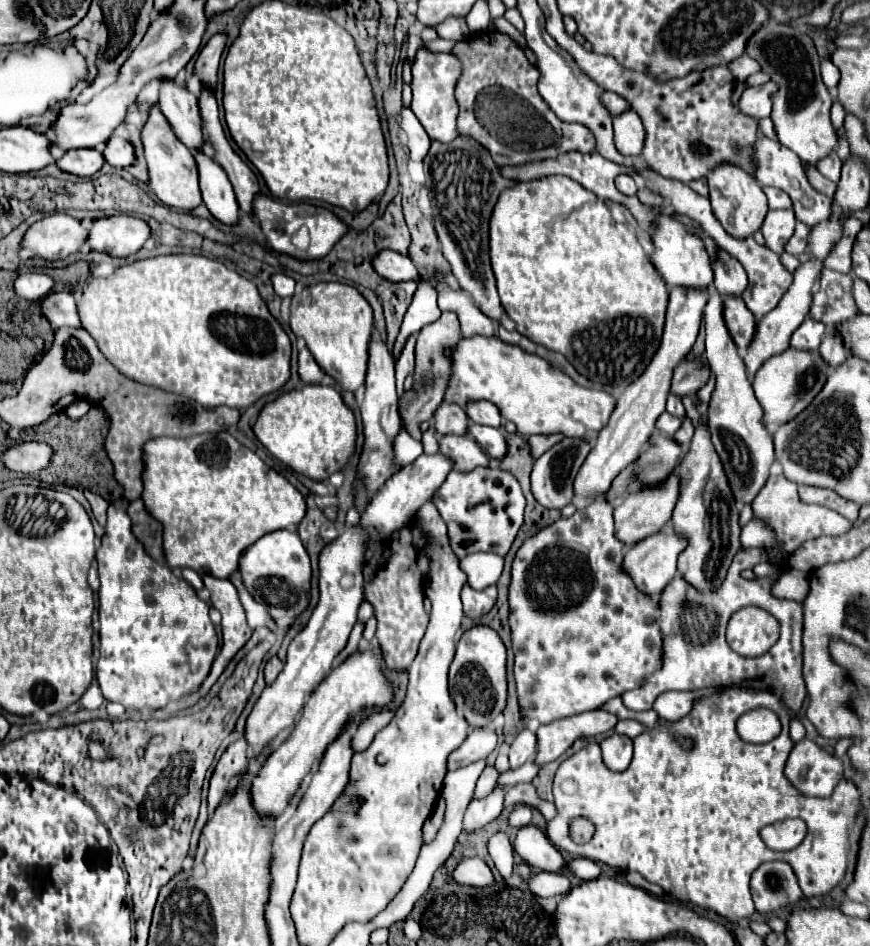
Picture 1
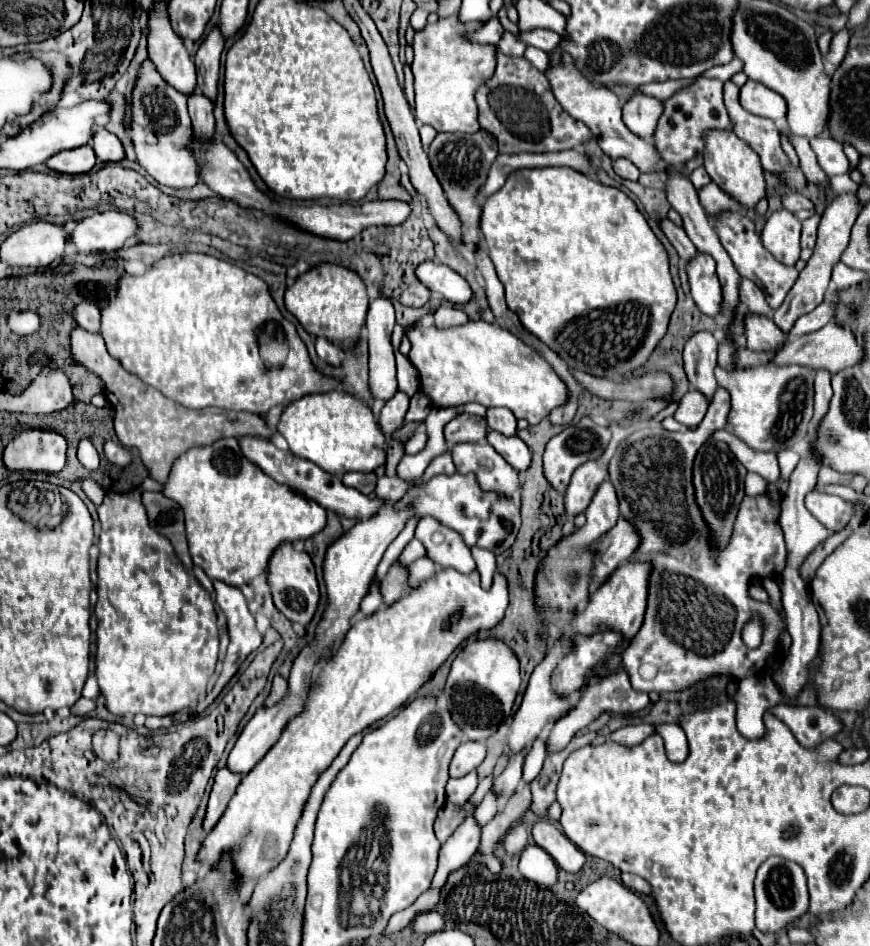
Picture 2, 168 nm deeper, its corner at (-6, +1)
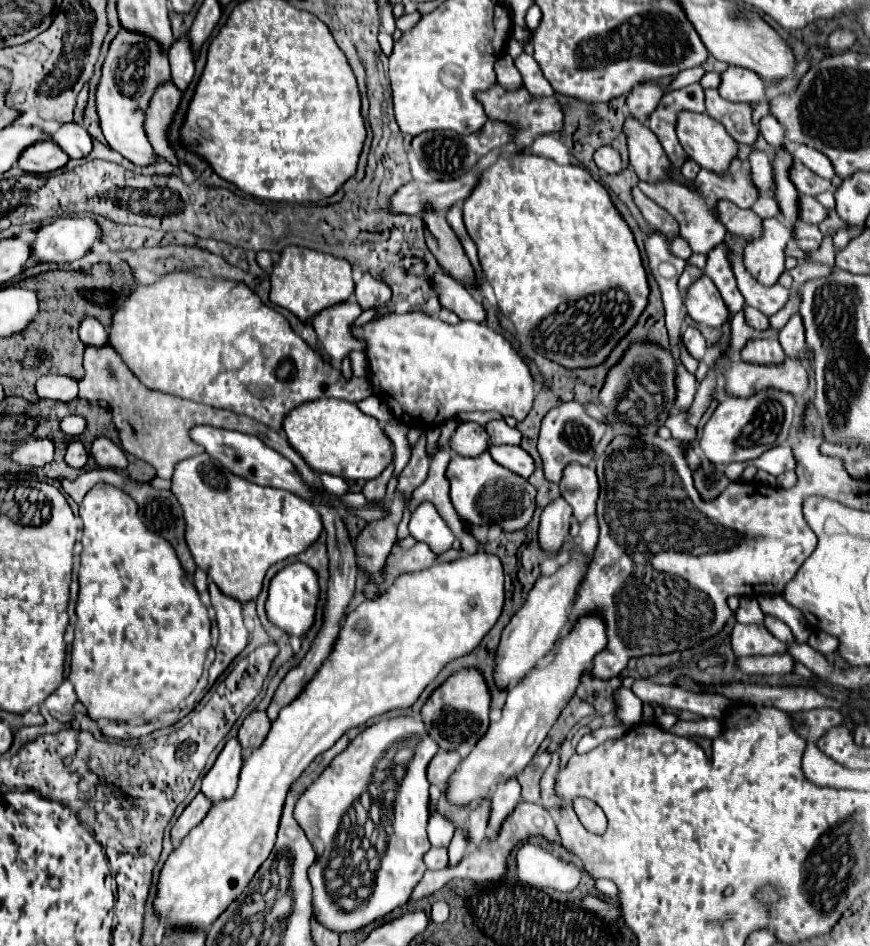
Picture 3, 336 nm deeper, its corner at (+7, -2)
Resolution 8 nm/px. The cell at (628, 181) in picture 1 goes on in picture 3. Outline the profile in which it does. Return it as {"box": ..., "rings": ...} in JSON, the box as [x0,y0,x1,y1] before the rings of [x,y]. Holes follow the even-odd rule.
{"box":[595,147,623,175],"rings":[[[601,147],[595,151],[595,163],[601,171],[609,173],[609,175],[615,175],[615,173],[621,173],[623,169],[623,161],[621,161],[621,155],[613,149],[613,147]]]}

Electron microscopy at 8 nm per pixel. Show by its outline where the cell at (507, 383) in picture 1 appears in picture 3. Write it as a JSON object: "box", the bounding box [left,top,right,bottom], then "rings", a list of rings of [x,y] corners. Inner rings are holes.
{"box":[353,311,535,429],"rings":[[[421,311],[403,315],[391,313],[353,329],[353,335],[367,341],[365,355],[369,359],[369,379],[375,393],[387,401],[391,413],[409,427],[427,429],[463,411],[499,411],[501,417],[515,417],[517,421],[523,421],[531,411],[535,381],[527,371],[527,365],[501,333],[495,333],[483,323],[459,321],[457,325],[449,325]]]}

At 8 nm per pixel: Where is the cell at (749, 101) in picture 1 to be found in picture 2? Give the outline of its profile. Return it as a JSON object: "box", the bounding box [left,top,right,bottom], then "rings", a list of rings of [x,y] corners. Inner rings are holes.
{"box":[740,80,786,122],"rings":[[[748,80],[740,88],[740,104],[748,112],[770,118],[774,122],[782,122],[786,118],[784,98],[778,96],[778,92],[772,92],[770,88],[764,88],[764,84],[756,80]]]}

